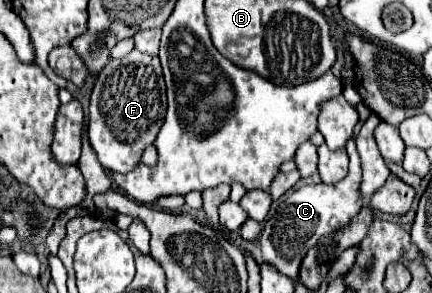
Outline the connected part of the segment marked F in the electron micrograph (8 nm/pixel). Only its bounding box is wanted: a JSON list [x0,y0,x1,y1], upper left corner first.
[88,50,166,174]

